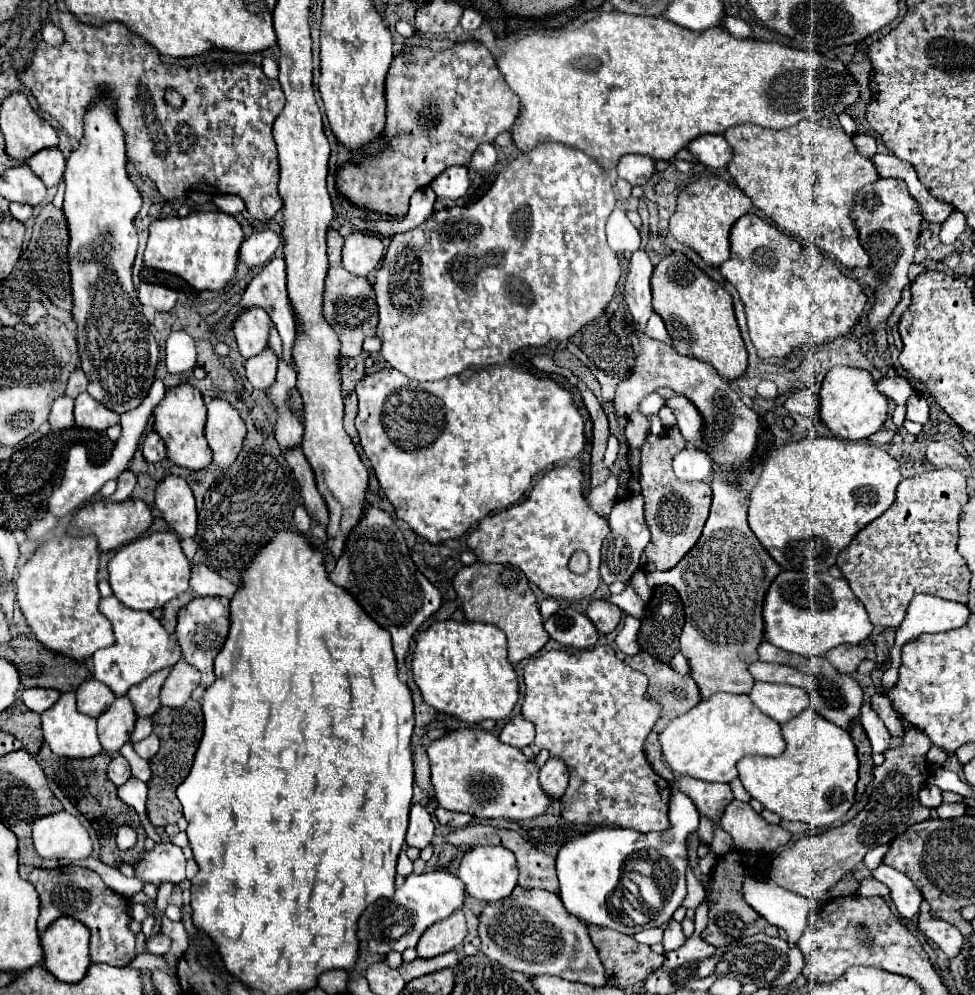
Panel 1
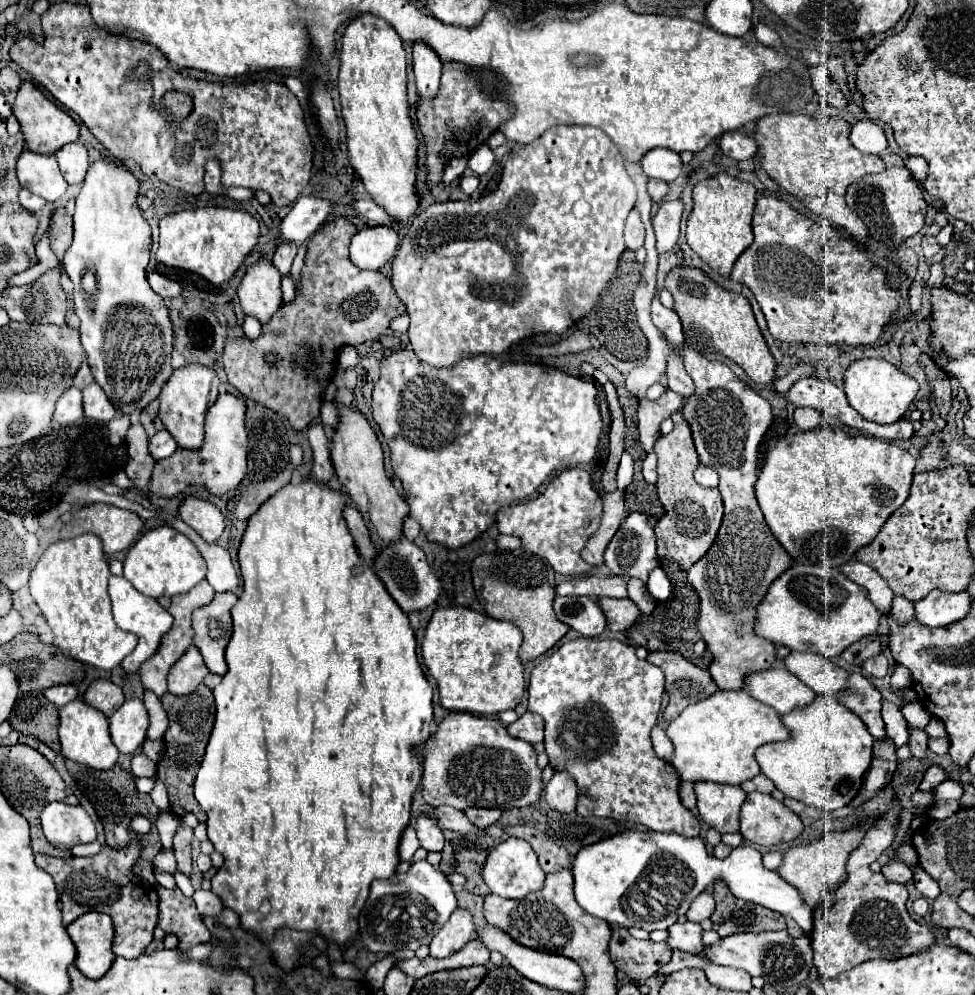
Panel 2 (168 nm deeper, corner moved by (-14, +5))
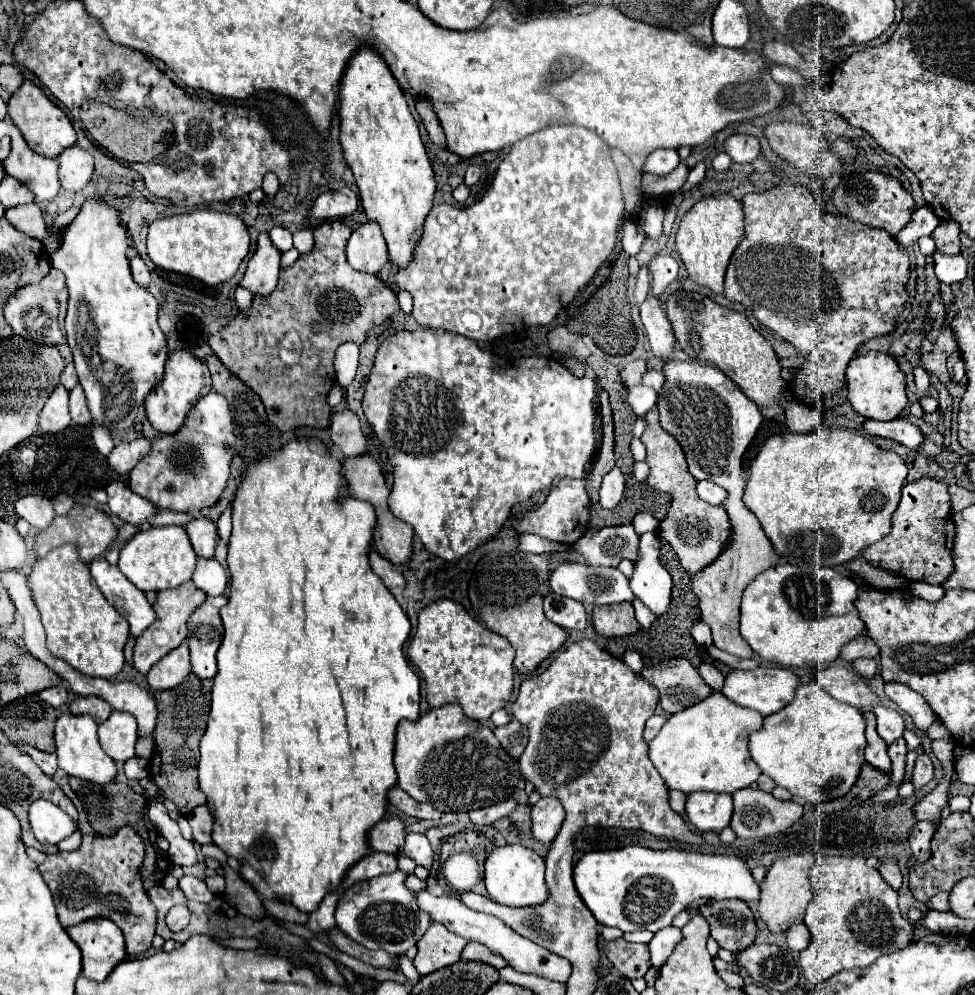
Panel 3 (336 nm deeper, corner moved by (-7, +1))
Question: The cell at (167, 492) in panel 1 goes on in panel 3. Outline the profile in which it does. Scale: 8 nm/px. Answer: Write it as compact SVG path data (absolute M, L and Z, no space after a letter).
M195 518L185 526L199 558L213 558L217 546L217 526L205 518Z

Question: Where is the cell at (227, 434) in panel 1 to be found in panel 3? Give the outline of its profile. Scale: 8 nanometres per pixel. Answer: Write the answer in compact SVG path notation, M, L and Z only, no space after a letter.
M209 392L197 404L191 408L189 416L185 418L183 428L179 428L175 434L161 434L151 440L153 448L149 450L149 456L141 460L127 476L127 484L131 492L147 498L153 506L159 510L175 510L175 512L191 512L191 510L201 510L213 506L221 492L227 486L229 480L229 464L235 452L235 434L233 434L233 422L231 422L231 412L225 396L217 392Z

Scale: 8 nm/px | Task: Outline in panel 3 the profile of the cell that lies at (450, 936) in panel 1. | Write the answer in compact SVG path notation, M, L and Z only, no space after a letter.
M431 924L417 942L417 956L413 960L417 972L421 976L427 976L435 970L441 970L445 966L451 966L461 960L461 952L465 948L467 940L449 932L443 924Z

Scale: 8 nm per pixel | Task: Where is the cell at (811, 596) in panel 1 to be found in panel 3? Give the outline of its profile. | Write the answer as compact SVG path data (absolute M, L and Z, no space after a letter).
M777 564L761 572L743 592L741 636L753 654L787 668L815 668L833 662L841 648L865 630L853 604L857 584L835 568L799 568Z

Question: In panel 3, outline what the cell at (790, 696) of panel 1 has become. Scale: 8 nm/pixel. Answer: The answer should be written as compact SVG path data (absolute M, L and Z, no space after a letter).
M759 666L755 670L733 670L725 676L725 684L721 688L721 694L725 694L731 702L757 710L761 716L769 716L785 708L795 694L797 688L797 676L789 668L779 668L779 666Z

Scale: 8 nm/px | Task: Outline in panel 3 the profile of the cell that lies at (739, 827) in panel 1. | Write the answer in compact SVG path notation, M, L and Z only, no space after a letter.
M741 788L733 796L733 818L731 818L731 828L739 838L759 838L759 836L771 836L787 830L791 824L795 824L803 816L803 806L795 800L777 800L773 794L763 792L763 790L753 790L753 788Z

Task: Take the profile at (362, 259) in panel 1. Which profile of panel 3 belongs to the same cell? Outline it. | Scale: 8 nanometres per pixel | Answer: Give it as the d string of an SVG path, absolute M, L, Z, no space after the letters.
M377 222L361 224L347 242L347 260L359 272L379 274L389 262L387 244Z

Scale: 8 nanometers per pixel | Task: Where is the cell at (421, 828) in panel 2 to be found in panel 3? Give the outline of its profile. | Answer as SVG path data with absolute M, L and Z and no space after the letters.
M407 834L403 854L407 854L417 866L431 868L433 864L433 850L425 834Z

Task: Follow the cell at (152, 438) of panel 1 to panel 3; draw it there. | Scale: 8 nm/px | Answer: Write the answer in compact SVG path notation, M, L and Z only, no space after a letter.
M139 438L139 440L131 440L131 442L119 442L111 454L107 456L107 466L109 470L117 472L117 474L127 474L131 472L131 468L149 454L151 442L147 438Z

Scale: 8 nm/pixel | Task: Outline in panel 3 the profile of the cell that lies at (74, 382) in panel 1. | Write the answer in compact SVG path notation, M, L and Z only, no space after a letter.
M67 364L67 366L65 366L65 370L63 370L63 374L61 374L61 384L63 384L67 390L71 390L71 388L77 384L77 372L75 372L73 364Z

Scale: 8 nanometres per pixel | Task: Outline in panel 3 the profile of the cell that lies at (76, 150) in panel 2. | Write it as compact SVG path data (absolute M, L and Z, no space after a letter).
M69 146L63 154L57 156L57 160L59 160L59 180L65 190L79 192L89 184L95 170L91 152L79 146Z

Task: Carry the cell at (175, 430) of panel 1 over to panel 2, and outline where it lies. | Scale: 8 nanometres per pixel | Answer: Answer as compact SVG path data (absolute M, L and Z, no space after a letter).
M188 364L180 370L176 370L170 380L164 384L158 400L160 400L160 410L158 418L166 426L166 430L174 436L180 448L186 450L198 450L204 442L204 418L208 414L208 408L216 402L218 398L218 376L214 370L200 366L200 364Z

